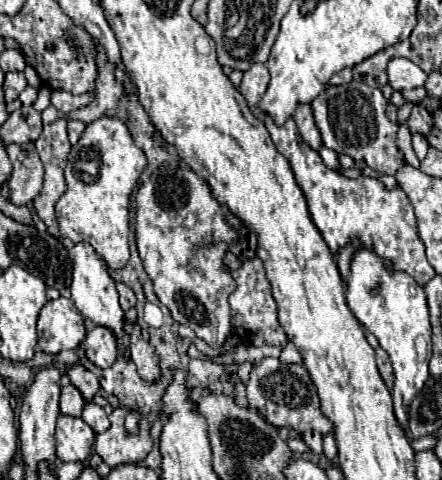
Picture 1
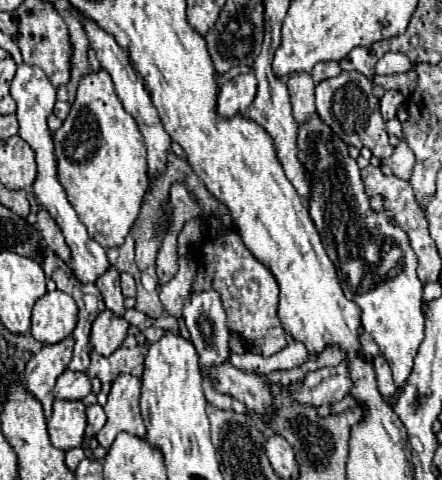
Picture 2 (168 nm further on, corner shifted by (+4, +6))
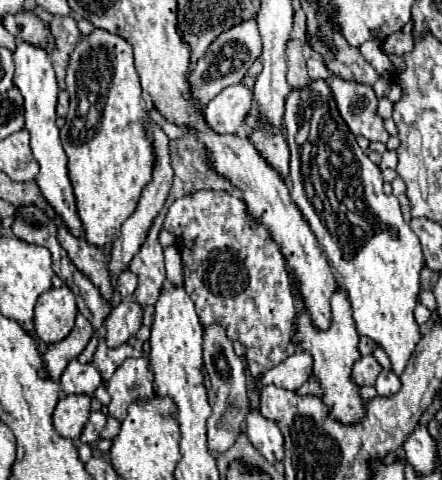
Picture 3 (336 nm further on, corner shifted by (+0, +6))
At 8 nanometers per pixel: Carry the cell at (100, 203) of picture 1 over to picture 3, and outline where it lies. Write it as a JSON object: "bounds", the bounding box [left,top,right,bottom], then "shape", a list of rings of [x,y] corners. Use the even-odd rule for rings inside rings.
{"bounds":[61,30,153,248],"shape":[[[95,30],[91,36],[85,36],[79,44],[77,44],[77,50],[73,50],[71,54],[71,60],[69,60],[69,68],[67,68],[67,92],[71,94],[71,106],[69,106],[69,112],[65,116],[65,126],[61,128],[61,144],[63,144],[63,150],[69,158],[69,180],[73,184],[73,192],[75,192],[75,200],[77,200],[77,214],[85,226],[85,240],[97,248],[105,248],[109,244],[113,244],[117,240],[117,234],[121,232],[121,226],[123,222],[135,212],[137,208],[137,202],[141,198],[141,190],[151,182],[151,172],[153,172],[153,146],[151,142],[147,140],[145,136],[145,102],[141,98],[141,86],[139,86],[139,76],[135,72],[135,66],[133,66],[133,52],[131,52],[131,46],[117,34],[109,34],[105,30]]]}

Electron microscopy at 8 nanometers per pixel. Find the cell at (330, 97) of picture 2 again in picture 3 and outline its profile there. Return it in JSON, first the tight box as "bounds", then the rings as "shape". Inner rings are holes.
{"bounds":[329,76,389,142],"shape":[[[333,76],[329,88],[341,118],[355,136],[387,142],[389,134],[383,126],[383,118],[377,114],[377,96],[371,86]]]}

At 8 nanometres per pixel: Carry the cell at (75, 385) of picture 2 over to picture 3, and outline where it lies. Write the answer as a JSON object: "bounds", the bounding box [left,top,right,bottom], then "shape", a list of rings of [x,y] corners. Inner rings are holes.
{"bounds":[59,360,103,396],"shape":[[[71,360],[69,366],[65,368],[59,384],[65,394],[93,396],[93,392],[103,384],[103,378],[91,364],[79,364],[77,360]]]}

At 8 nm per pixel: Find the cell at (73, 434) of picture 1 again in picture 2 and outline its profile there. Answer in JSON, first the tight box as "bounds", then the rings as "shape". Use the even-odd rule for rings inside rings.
{"bounds":[47,400,85,450],"shape":[[[55,400],[53,416],[47,420],[51,444],[59,450],[81,446],[85,424],[85,404],[81,400]]]}

